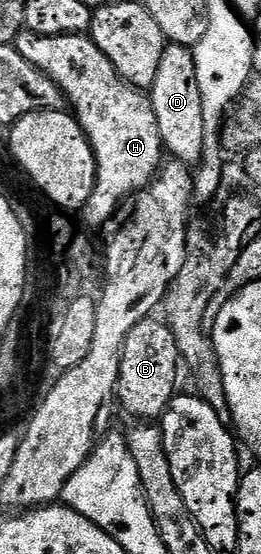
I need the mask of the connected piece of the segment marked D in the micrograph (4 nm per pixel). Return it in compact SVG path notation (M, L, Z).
M168 43L162 53L162 61L158 64L158 73L154 76L154 85L150 92L154 117L158 117L158 133L164 142L165 152L173 160L195 165L204 155L204 126L202 125L202 92L198 90L198 73L194 69L194 57L191 47L183 47L177 43Z

